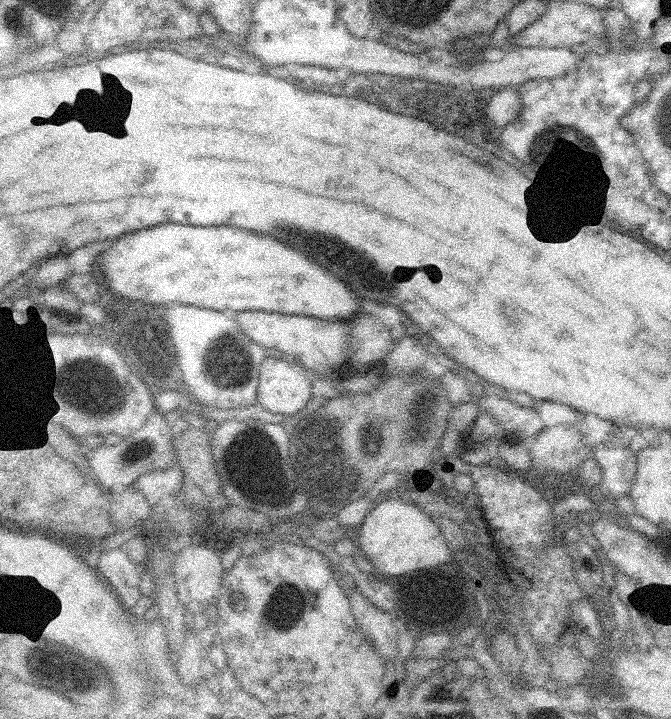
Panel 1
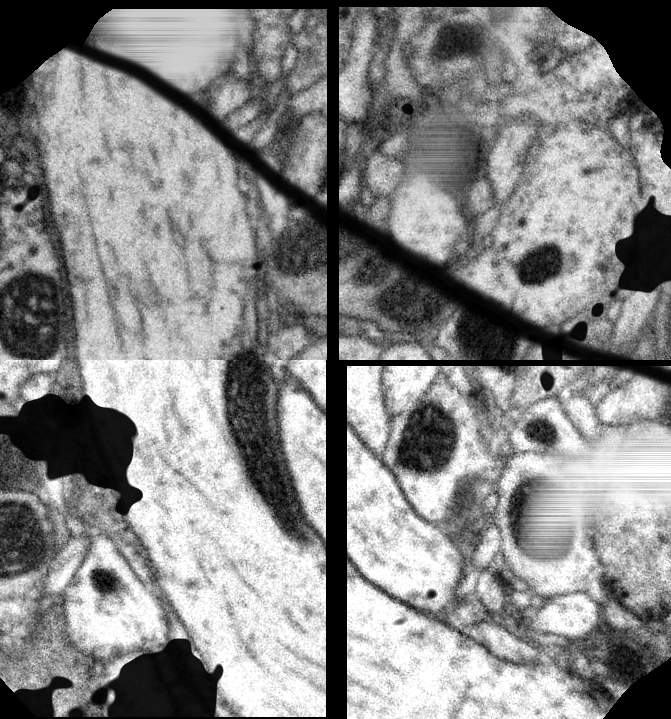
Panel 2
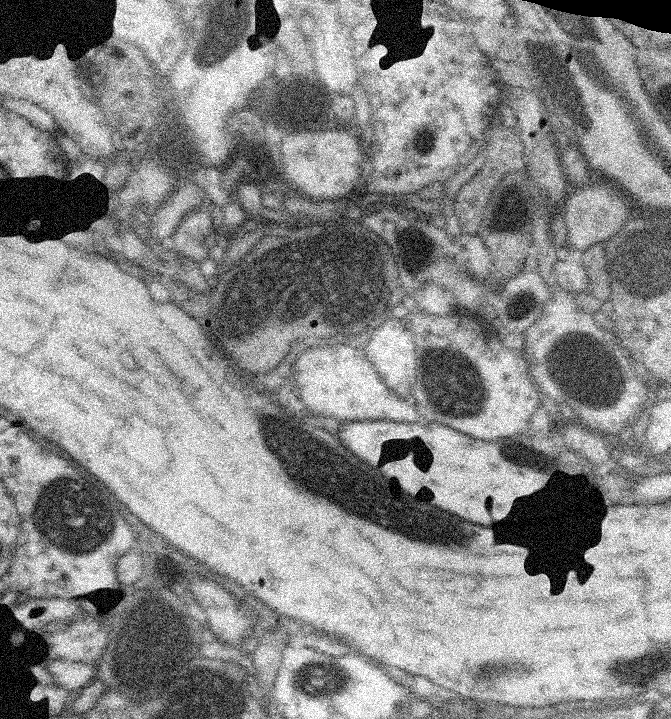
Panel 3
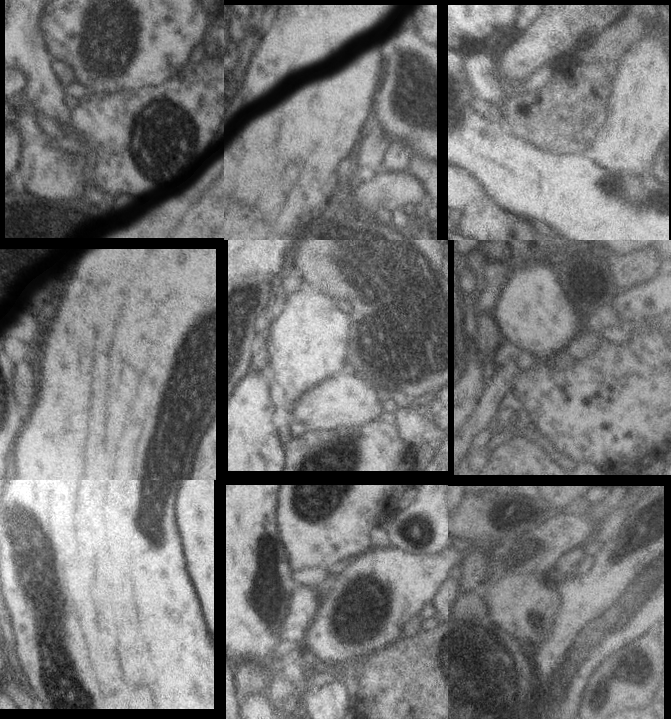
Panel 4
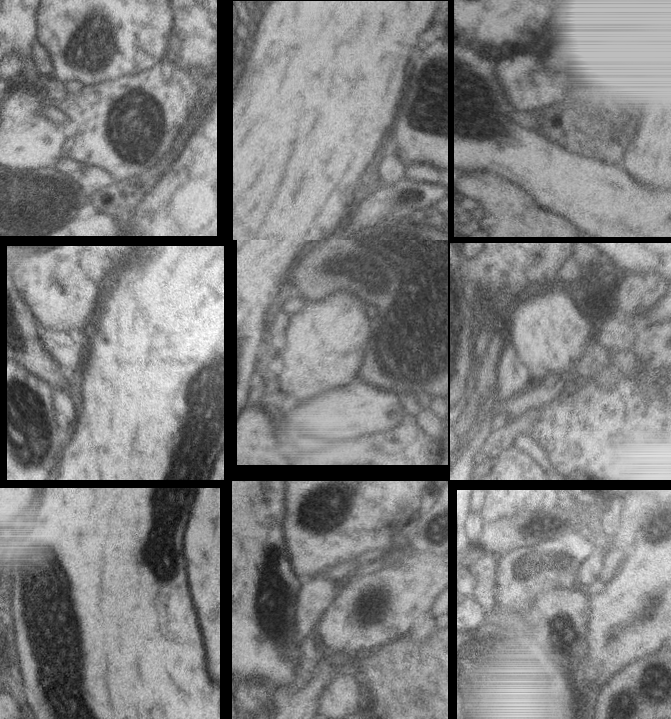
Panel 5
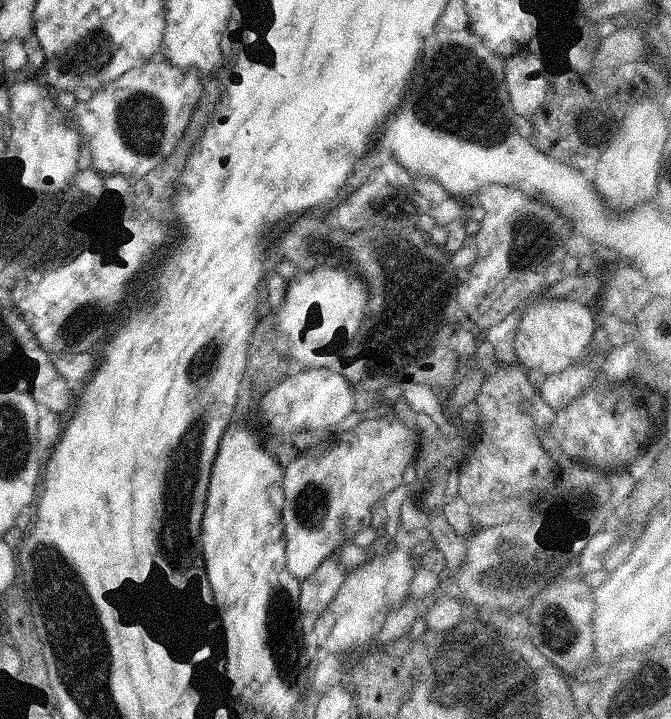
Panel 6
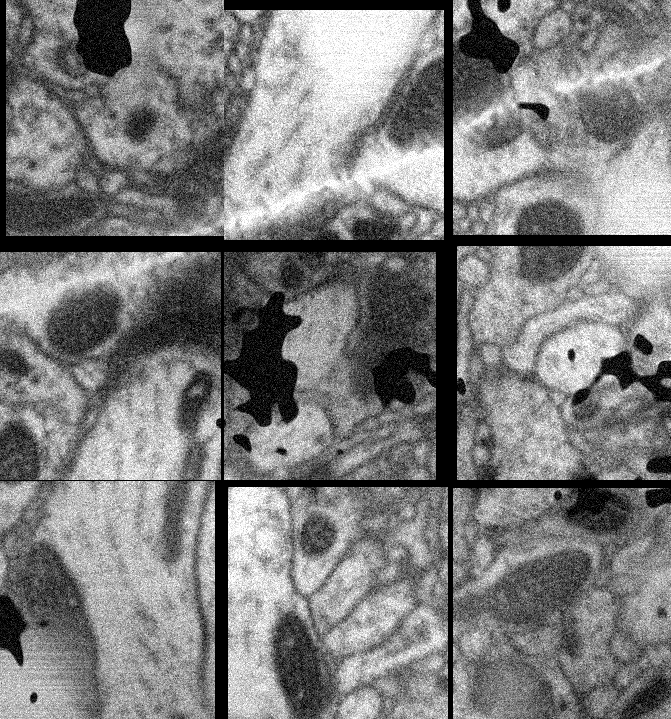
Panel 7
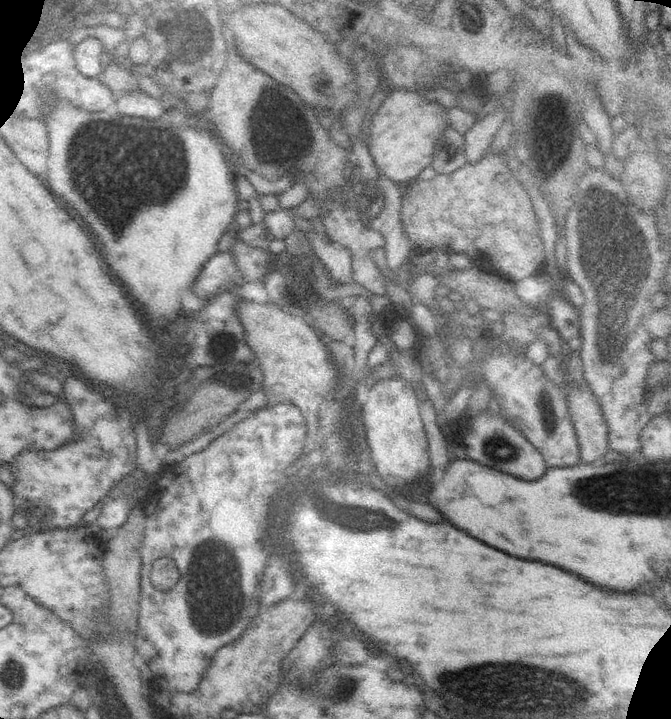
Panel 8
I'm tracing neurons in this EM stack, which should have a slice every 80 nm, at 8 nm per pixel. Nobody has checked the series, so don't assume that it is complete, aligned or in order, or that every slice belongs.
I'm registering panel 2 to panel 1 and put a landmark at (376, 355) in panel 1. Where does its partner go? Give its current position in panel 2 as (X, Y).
(306, 325)

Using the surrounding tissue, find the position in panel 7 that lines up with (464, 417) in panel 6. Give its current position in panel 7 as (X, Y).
(479, 438)

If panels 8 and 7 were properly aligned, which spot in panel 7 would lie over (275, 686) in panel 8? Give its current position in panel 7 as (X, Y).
(12, 410)

